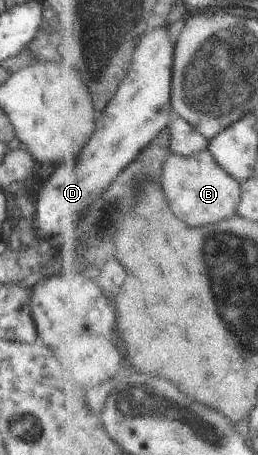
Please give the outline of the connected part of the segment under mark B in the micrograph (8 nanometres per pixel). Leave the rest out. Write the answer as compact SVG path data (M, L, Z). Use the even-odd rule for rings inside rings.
M210 151L190 158L174 153L165 164L164 190L171 209L175 215L179 215L179 219L185 219L191 227L199 227L219 223L238 214L242 205L242 183L235 176L229 175Z

